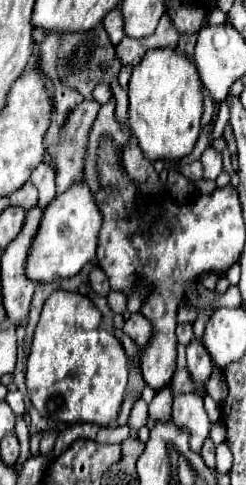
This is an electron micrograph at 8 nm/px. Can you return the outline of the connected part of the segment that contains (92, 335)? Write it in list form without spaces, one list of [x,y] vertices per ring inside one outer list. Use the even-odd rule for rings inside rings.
[[[55,290],[43,304],[27,356],[27,392],[43,418],[111,426],[117,420],[129,362],[121,342],[101,328],[101,312],[81,292]]]

